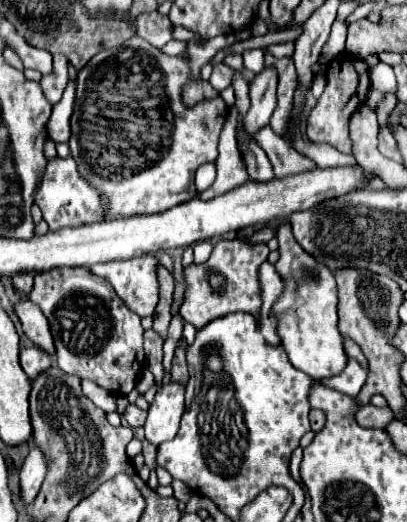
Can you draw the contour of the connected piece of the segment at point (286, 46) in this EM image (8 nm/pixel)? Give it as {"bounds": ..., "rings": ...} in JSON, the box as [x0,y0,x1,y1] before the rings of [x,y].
{"bounds":[264,42,295,58],"rings":[[[294,42],[279,43],[267,46],[264,50],[269,51],[277,58],[292,57],[295,50]]]}

